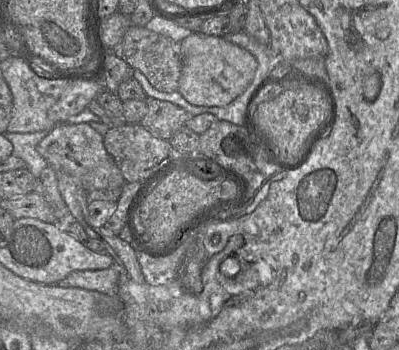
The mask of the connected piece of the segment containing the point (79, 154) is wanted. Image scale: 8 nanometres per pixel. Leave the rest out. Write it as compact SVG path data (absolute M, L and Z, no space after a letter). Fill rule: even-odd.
M57 123L37 145L38 152L56 172L65 172L86 191L122 188L125 179L105 149L103 136L89 123Z

